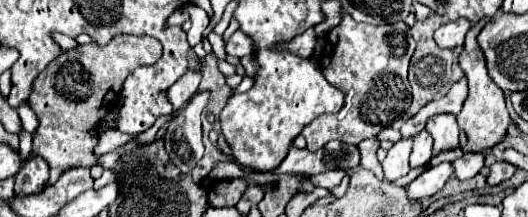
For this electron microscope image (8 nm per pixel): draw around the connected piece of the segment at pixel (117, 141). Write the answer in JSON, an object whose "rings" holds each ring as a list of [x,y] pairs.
{"rings":[[[111,129],[99,133],[97,139],[99,139],[97,141],[97,147],[93,149],[95,155],[103,155],[103,153],[109,153],[109,151],[115,151],[117,147],[133,141],[131,135],[125,135],[125,133],[119,133],[119,131],[111,131]]]}

